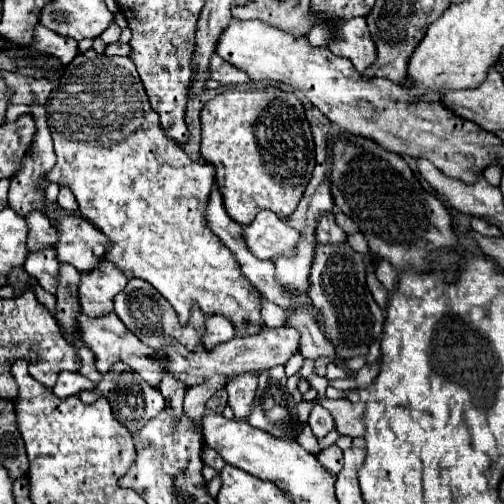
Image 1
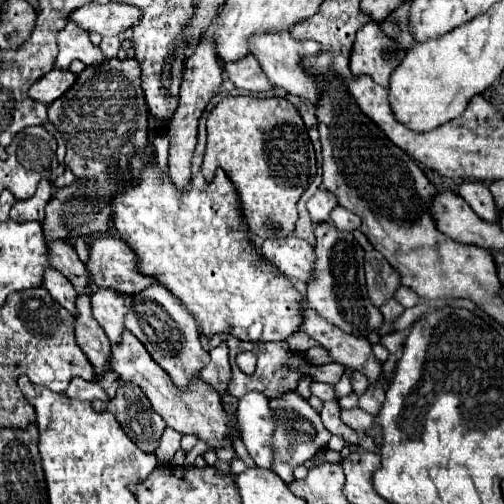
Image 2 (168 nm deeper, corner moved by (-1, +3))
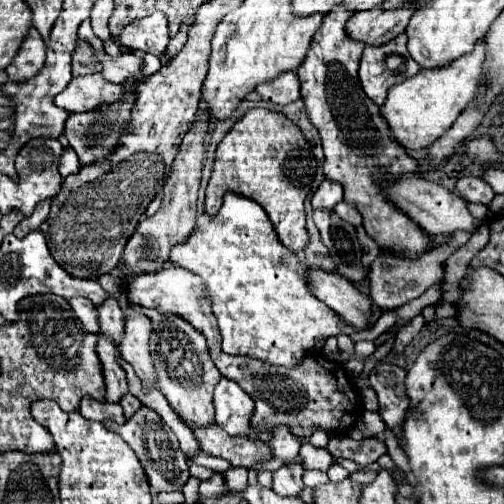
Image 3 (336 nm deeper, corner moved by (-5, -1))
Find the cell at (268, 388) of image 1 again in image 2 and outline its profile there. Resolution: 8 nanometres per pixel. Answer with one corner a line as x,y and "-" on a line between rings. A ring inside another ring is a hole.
289,392
289,394
281,396
281,398
269,400
269,406
277,414
277,420
275,420
277,430
275,430
275,464
273,464
273,470
279,474
281,480
285,480
289,484
289,482
293,482
293,468
297,468
305,460
313,458
319,450
327,448
327,444
331,440
331,432
323,426
321,416
297,392

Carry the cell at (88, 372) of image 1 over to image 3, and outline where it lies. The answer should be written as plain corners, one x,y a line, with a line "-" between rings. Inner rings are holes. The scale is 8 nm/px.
127,392
127,394
121,398
121,406
123,406
123,410
125,410
125,416
129,418
129,416
137,410
137,406
141,406
141,402
139,402
139,398
135,398
131,392

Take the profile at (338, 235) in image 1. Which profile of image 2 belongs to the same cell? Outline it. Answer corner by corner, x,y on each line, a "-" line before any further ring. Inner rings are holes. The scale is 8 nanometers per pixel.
319,188
307,200
307,210
309,210
313,222
329,222
329,214
335,206
337,206
335,194
329,194
329,190
325,190
325,188

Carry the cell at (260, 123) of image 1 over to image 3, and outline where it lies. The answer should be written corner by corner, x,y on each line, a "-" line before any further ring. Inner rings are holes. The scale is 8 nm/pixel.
251,108
235,126
223,136
215,152
213,174
207,186
205,210
213,216
223,202
223,194
233,190
255,200
267,212
279,242
289,250
303,250
309,242
305,228
303,202
311,192
311,184
317,172
317,162
305,140
301,128
293,124
285,114

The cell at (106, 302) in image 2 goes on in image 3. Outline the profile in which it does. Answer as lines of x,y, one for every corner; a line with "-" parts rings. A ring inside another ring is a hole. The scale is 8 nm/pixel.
127,306
123,324
125,324
123,338
121,344
117,346
121,358
133,366
135,374
143,380
143,384
155,386
153,362
149,356
149,330
153,330
149,318
135,310
133,306

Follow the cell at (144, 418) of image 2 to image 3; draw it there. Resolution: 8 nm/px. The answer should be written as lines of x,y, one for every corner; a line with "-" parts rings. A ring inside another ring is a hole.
141,406
123,424
117,424
113,420
105,420
103,424
109,430
115,430
117,434
121,434
121,438
133,448
141,466
147,472
147,478
151,484
151,494
157,494
161,490
181,490
183,488
183,484
189,478
187,456
179,450
179,442
177,442
177,436
173,434
173,430
161,420
161,416
155,410
151,410
149,406

